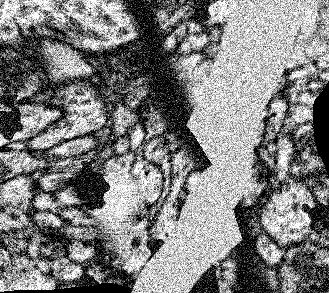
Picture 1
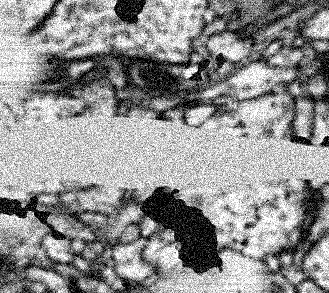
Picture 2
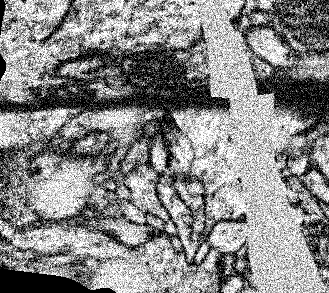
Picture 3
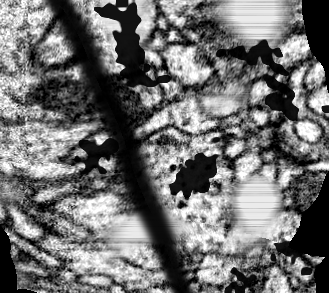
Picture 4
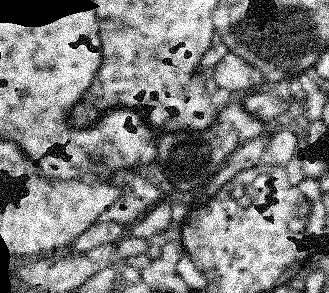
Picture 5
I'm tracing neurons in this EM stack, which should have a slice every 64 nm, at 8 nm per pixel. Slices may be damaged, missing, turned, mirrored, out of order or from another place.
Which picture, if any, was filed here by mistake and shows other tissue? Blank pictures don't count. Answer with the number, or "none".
none

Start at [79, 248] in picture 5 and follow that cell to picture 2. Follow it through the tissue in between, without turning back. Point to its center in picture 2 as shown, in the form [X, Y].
[93, 221]

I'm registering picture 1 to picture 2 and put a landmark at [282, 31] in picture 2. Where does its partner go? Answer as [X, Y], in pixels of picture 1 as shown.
[182, 19]

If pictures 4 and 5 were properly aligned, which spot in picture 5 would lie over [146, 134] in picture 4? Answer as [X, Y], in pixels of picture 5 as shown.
[216, 189]

